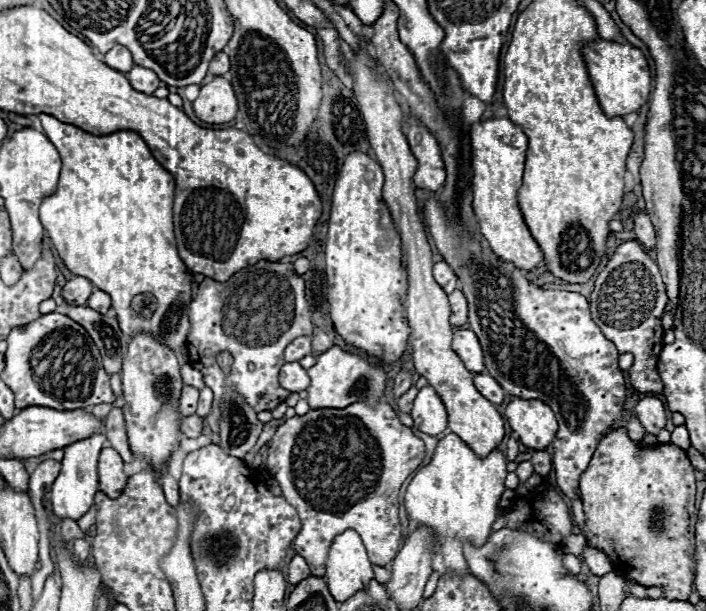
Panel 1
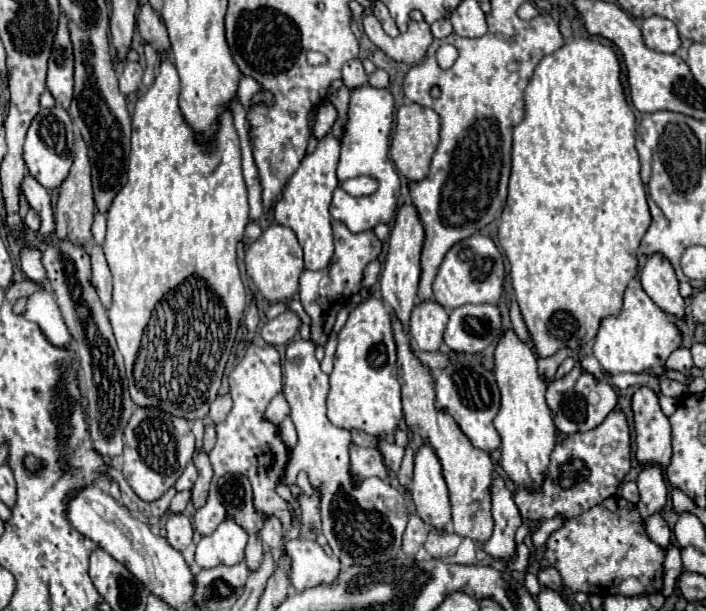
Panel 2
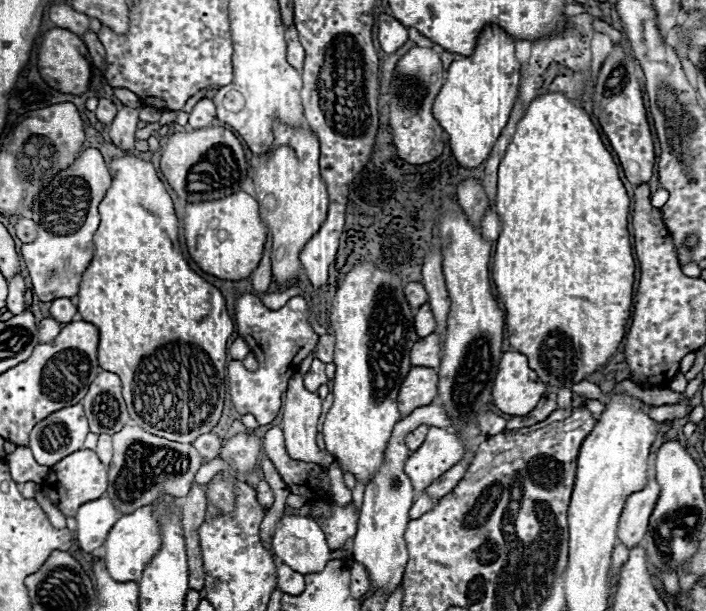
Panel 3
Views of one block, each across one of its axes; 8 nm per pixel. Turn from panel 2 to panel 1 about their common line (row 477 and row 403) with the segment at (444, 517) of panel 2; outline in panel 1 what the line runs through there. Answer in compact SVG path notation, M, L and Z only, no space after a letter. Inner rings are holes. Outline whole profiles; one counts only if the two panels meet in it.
M426 386L418 392L412 408L412 420L414 426L420 432L426 432L430 436L440 434L448 424L446 424L446 408L440 400L440 396L434 392L434 388Z

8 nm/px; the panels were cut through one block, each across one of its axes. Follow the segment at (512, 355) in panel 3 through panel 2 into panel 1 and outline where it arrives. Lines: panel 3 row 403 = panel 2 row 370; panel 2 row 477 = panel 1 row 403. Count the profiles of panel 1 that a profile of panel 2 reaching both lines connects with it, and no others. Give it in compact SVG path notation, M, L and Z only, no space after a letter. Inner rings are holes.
M514 398L506 406L506 418L510 428L518 434L520 442L532 450L546 450L554 442L558 422L550 406L540 400Z

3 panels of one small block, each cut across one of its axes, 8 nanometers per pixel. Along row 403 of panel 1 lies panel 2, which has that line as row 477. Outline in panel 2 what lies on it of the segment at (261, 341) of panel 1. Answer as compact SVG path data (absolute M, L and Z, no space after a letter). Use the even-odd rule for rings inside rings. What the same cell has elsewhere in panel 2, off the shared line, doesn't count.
M250 346L246 356L236 364L236 368L230 372L230 396L232 396L232 410L226 416L224 422L216 424L218 440L216 446L212 448L210 462L214 468L214 478L212 478L212 488L210 496L204 508L196 510L196 522L194 528L202 534L208 536L212 534L224 520L228 520L226 508L218 502L218 490L216 482L220 476L232 472L232 474L244 474L252 482L252 492L254 492L254 506L256 512L260 512L264 518L276 516L278 520L292 520L288 502L276 494L276 486L280 484L286 464L288 464L288 446L284 444L280 436L280 428L272 424L264 412L270 404L270 400L282 392L282 366L280 366L280 352L274 346Z

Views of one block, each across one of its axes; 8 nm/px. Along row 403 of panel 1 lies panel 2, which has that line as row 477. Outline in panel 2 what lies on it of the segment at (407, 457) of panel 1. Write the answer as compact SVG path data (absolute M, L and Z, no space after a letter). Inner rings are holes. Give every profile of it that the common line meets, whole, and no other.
M352 444L350 466L352 466L352 474L354 474L356 482L360 482L362 478L368 478L368 476L388 478L388 470L376 448L360 448L360 446Z

